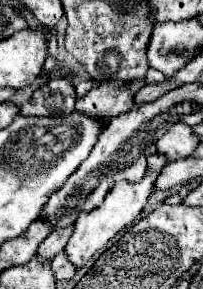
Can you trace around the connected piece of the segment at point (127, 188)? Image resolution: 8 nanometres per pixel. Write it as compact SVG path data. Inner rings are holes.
M155 152L153 156L149 156L149 160L147 160L147 172L145 172L145 176L143 176L141 180L137 180L137 182L129 182L129 180L127 180L127 182L121 182L121 184L115 184L115 186L109 190L109 194L105 196L105 200L101 202L101 206L97 206L93 212L85 212L83 216L77 218L75 230L73 230L73 234L71 234L71 238L69 238L67 246L65 246L65 252L67 252L69 260L71 260L75 266L85 266L85 264L91 260L91 256L93 256L97 250L105 248L107 242L109 242L121 228L131 226L131 224L135 224L135 222L139 220L141 210L145 208L149 196L151 196L153 190L155 190L157 176L161 174L161 168L165 168L167 162L169 162L169 158L165 158L165 156L161 156L159 152Z

